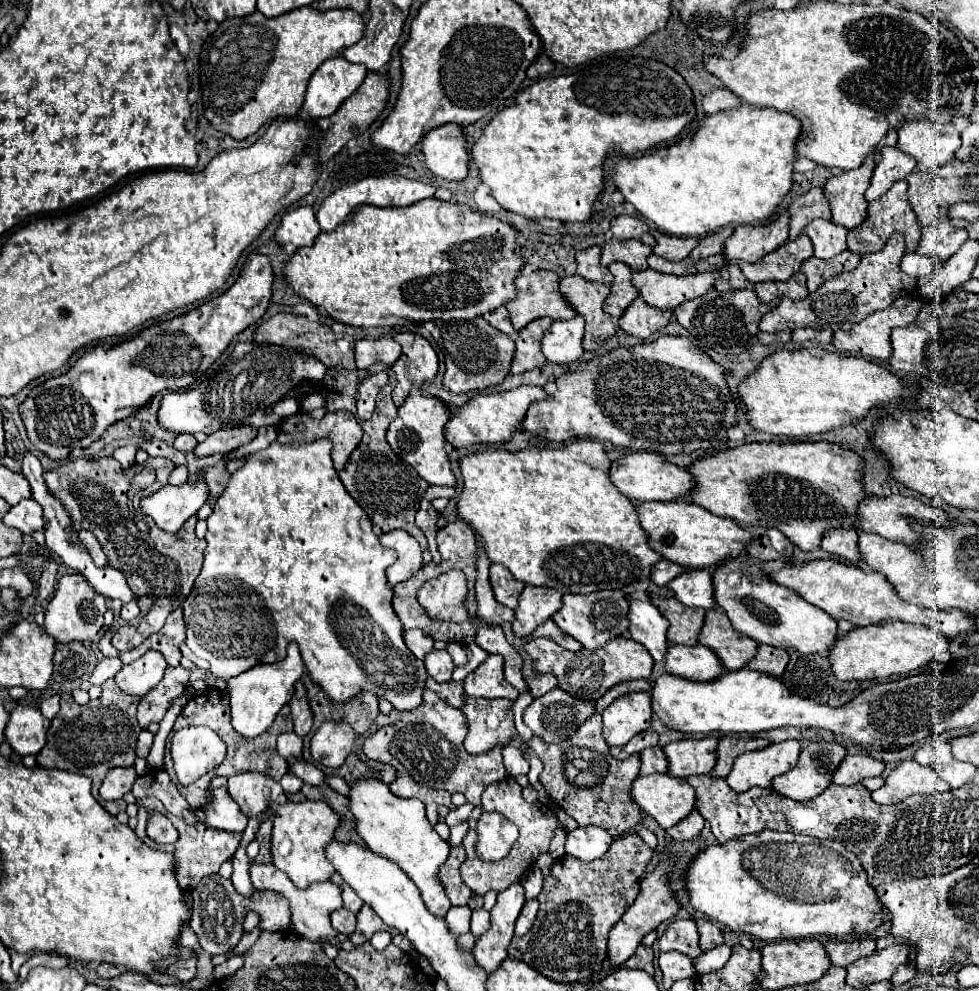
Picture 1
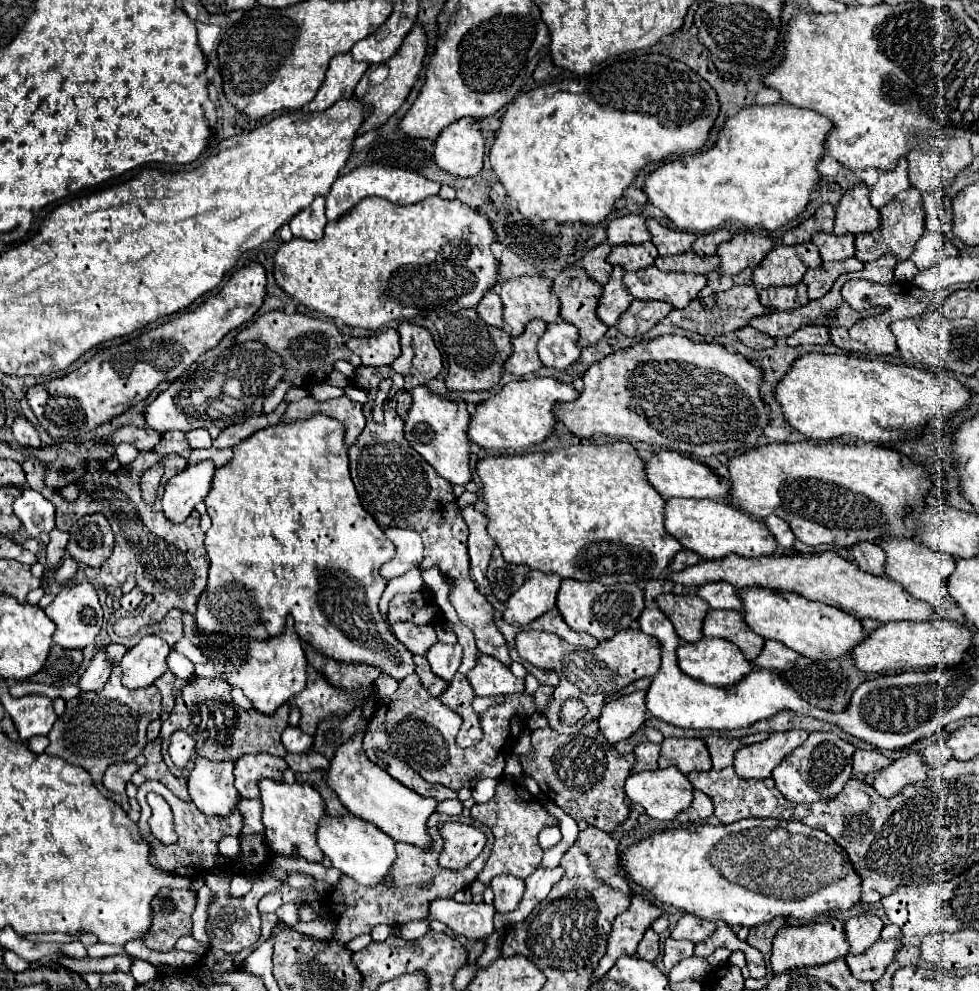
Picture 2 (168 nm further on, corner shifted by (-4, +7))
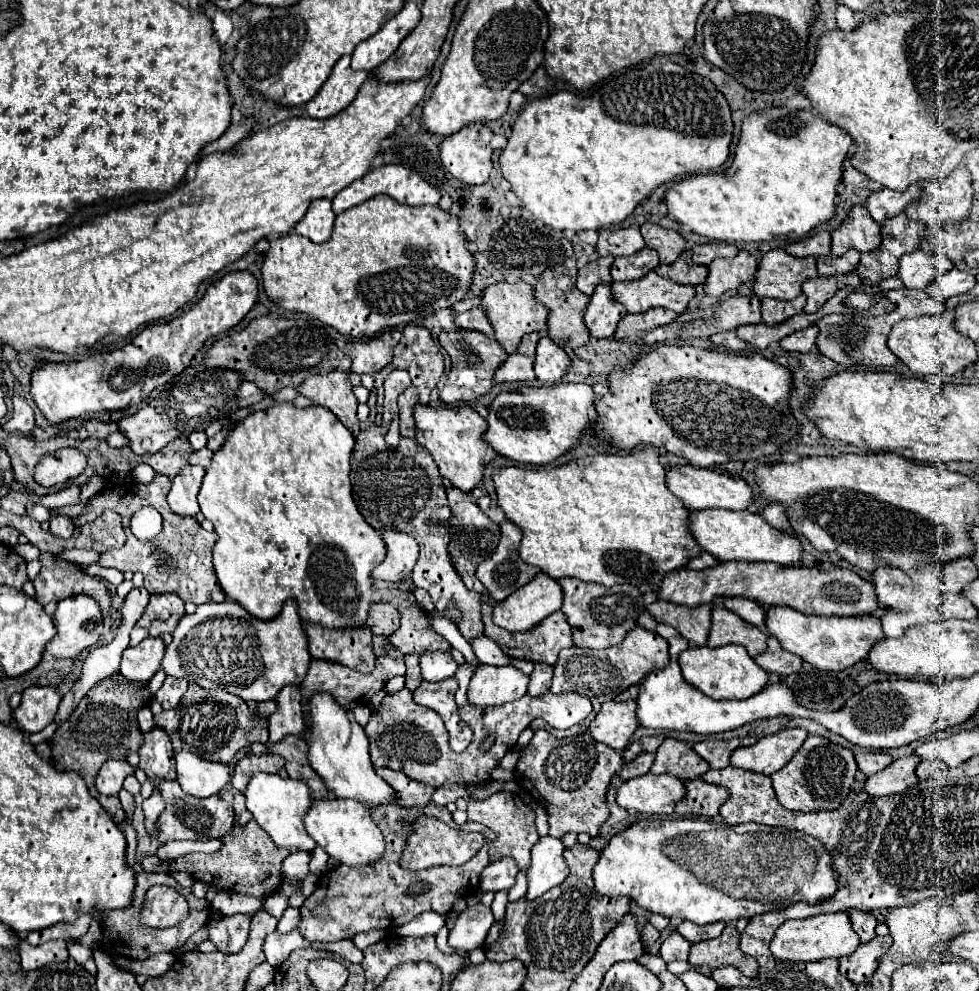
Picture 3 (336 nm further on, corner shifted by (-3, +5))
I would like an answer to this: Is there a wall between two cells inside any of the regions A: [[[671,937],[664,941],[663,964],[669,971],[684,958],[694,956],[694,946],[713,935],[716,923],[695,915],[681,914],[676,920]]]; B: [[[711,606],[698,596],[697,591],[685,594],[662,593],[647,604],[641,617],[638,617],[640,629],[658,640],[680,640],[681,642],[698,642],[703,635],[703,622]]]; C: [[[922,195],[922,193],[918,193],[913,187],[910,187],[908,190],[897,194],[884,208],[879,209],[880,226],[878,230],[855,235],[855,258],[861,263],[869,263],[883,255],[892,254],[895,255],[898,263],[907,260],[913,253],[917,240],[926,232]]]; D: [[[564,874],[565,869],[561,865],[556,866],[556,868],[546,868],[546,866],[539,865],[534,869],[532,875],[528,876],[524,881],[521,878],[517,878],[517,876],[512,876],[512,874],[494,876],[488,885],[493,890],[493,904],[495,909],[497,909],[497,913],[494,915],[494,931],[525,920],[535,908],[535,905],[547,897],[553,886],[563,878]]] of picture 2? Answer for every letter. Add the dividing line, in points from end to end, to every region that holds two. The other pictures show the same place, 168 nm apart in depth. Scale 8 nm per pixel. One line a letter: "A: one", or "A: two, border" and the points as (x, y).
A: two, border (670, 938), (689, 939), (694, 944)
B: two, border (652, 603), (655, 603), (658, 609), (670, 621), (680, 639)
C: one
D: two, border (524, 881), (524, 891), (516, 906), (509, 911), (497, 913)

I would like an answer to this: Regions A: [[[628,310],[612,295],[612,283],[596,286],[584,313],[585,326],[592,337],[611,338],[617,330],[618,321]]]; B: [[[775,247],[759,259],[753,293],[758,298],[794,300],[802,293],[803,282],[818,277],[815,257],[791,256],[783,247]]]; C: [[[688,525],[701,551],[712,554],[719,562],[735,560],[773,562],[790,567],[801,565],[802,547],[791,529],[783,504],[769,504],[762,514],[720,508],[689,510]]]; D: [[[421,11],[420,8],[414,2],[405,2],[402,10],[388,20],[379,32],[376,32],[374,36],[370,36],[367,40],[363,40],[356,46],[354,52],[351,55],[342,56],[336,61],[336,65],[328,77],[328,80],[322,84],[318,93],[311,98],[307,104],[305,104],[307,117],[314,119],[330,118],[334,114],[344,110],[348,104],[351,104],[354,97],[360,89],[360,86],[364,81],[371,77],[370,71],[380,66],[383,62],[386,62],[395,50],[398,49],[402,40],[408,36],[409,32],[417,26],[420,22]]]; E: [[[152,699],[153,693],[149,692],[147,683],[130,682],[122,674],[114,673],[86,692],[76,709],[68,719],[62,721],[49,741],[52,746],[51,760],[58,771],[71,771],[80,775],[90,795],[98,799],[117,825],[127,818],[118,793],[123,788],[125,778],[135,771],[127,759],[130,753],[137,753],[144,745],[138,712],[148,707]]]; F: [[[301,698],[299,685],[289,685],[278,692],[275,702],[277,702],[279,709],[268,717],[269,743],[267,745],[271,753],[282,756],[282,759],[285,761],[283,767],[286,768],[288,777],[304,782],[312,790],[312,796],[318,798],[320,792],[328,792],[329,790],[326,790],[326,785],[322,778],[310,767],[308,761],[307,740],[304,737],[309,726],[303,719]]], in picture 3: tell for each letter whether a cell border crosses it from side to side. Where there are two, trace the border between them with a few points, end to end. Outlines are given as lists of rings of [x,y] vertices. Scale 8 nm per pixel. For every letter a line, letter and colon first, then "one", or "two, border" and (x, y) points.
A: one
B: one
C: two, border (761, 514), (773, 527), (793, 534)
D: two, border (351, 55), (350, 66), (353, 69), (364, 69), (369, 72)
E: two, border (126, 759), (108, 759), (97, 771), (94, 781), (95, 788), (101, 794), (117, 795)
F: two, border (303, 738), (298, 735), (289, 734), (277, 742), (269, 743)

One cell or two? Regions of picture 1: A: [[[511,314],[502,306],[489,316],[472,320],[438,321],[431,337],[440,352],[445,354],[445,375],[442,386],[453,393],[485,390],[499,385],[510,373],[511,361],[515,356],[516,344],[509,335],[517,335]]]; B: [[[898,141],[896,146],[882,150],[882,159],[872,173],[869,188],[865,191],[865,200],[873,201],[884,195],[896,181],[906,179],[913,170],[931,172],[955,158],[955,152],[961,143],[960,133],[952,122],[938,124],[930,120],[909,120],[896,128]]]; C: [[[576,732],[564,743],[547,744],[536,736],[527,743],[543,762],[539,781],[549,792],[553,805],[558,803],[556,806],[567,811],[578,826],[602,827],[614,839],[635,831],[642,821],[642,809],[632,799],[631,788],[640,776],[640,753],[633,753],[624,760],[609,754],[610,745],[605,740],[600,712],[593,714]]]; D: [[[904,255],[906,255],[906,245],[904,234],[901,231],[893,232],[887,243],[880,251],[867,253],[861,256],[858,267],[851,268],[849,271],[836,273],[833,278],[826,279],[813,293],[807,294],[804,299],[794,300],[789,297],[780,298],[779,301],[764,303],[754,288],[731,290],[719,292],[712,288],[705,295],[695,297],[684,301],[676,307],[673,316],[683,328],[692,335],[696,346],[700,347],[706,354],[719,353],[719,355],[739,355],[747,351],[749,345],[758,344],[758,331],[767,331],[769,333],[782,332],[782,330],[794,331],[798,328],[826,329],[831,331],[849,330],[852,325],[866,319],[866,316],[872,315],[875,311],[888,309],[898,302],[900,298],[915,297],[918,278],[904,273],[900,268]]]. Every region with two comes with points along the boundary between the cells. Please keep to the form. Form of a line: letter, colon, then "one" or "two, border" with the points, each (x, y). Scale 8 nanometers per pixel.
A: two, border (486, 318), (493, 327), (508, 335)
B: two, border (895, 146), (915, 159), (916, 169)
C: one
D: two, border (778, 301), (760, 319), (757, 325), (759, 330)

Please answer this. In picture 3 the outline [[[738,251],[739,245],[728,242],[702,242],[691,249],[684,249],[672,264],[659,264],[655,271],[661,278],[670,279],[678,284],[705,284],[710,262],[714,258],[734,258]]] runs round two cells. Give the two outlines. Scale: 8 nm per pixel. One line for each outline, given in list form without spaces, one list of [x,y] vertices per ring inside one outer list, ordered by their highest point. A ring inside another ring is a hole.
[[[714,241],[702,242],[691,248],[692,261],[703,266],[709,266],[714,258],[734,258],[738,251],[739,245]]]
[[[684,249],[672,264],[659,264],[655,268],[656,274],[678,284],[692,286],[705,284],[709,273],[708,266],[695,264],[692,261],[692,255],[691,249]]]

